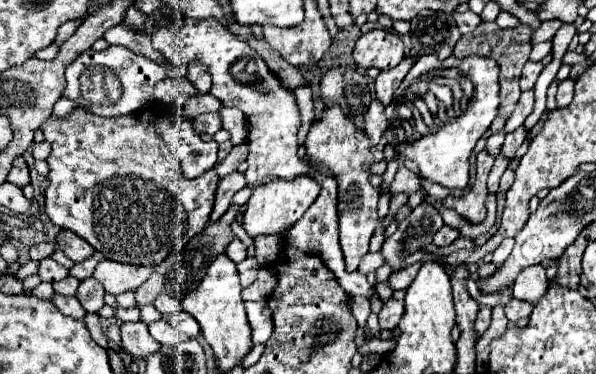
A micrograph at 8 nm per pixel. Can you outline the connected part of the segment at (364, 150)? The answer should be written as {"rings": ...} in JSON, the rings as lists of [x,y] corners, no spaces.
{"rings":[[[337,105],[325,107],[323,115],[313,121],[305,141],[309,159],[325,163],[335,173],[335,179],[339,183],[339,239],[347,271],[357,271],[361,259],[369,253],[369,239],[377,225],[379,191],[371,187],[367,177],[369,177],[369,167],[384,159],[383,150],[387,144],[388,141],[383,136],[373,149],[367,135],[361,129],[357,129],[355,123],[349,121],[343,109]]]}

